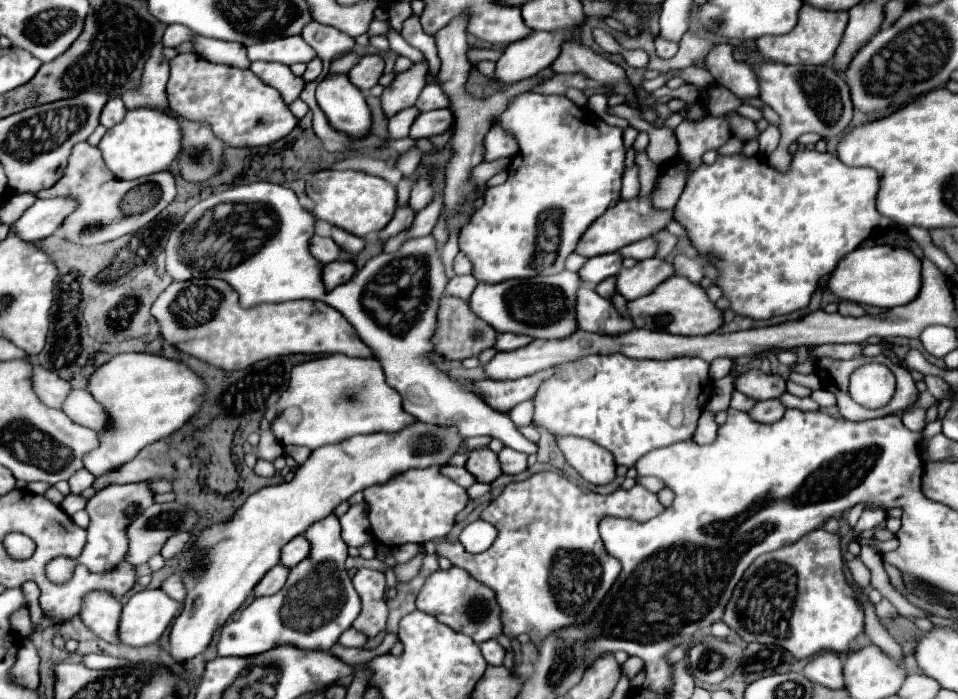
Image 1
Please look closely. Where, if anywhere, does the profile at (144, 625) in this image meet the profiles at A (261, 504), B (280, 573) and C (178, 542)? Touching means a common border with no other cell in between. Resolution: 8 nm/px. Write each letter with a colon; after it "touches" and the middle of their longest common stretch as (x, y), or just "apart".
A: touches (176, 614)
B: apart
C: apart

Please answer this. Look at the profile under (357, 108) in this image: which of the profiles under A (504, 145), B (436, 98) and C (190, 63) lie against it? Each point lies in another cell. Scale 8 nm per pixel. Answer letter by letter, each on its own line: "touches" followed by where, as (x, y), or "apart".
A: apart
B: apart
C: apart

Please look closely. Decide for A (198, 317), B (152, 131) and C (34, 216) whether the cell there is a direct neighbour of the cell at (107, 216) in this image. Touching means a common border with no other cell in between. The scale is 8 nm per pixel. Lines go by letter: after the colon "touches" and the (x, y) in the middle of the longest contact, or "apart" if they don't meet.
A: apart
B: touches (111, 171)
C: touches (63, 196)

